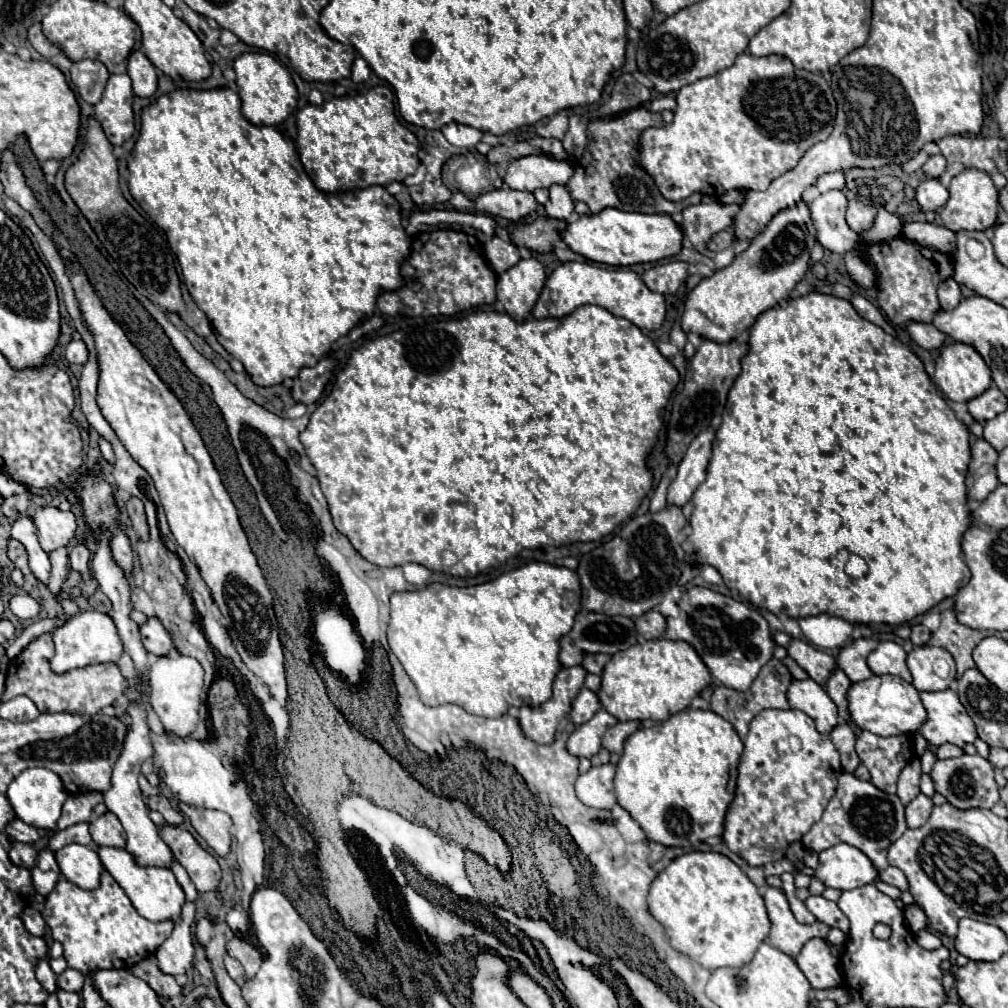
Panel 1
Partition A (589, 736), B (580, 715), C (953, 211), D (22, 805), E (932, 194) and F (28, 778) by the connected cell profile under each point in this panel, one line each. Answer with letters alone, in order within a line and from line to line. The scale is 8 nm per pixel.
A
B
C
D F
E

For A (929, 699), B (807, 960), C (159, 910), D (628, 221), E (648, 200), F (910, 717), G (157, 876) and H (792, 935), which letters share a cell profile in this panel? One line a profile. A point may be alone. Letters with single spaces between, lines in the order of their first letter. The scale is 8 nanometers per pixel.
A
B
C G
D
E
F
H

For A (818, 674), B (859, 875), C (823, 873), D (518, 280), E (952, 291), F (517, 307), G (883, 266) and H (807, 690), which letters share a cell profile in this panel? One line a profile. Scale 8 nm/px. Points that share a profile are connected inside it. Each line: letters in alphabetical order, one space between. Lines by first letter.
A
B C
D F
E
G
H

